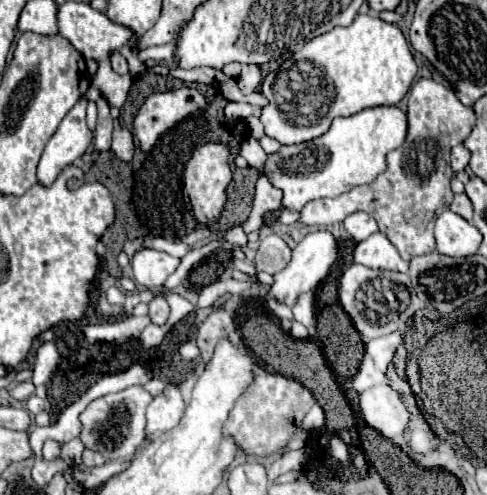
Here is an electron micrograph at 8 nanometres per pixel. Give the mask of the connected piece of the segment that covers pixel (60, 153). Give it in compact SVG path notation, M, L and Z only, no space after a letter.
M82 97L48 141L38 163L40 185L50 187L56 181L56 177L64 171L64 167L82 157L88 145L92 143L92 131L86 125L86 103L86 97Z

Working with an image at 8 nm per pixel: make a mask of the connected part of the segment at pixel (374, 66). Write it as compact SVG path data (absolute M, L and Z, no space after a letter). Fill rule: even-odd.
M358 15L350 27L334 27L332 31L310 39L298 53L280 65L276 75L274 71L266 75L260 89L268 99L268 105L264 105L260 113L264 133L282 145L312 141L328 131L334 117L348 117L368 107L396 105L408 93L416 69L408 43L396 25L382 21L376 15Z

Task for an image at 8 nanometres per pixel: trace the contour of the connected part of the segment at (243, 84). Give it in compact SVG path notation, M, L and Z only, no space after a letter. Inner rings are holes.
M243 64L239 75L238 86L242 92L253 92L261 80L261 70L256 64Z

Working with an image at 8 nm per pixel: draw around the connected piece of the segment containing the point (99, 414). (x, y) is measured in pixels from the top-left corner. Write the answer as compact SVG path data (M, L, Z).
M128 387L120 393L112 393L100 397L88 405L88 409L80 415L84 425L80 437L88 449L100 451L108 461L132 459L136 449L144 443L144 427L146 427L146 407L152 401L152 395L144 387Z

